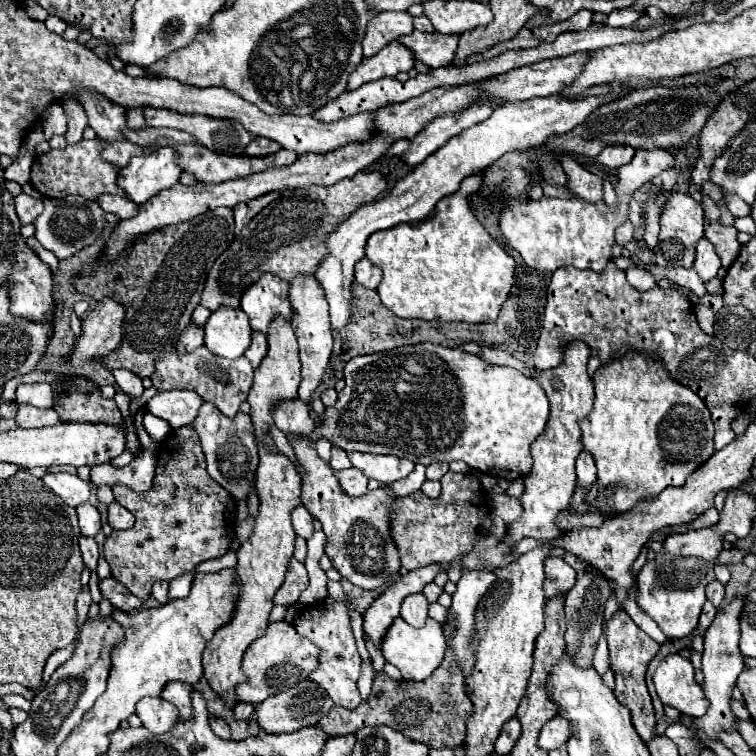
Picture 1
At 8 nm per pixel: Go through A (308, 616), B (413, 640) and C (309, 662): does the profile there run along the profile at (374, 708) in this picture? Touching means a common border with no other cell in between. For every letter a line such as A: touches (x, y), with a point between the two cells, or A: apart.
A: touches (347, 707)
B: touches (423, 679)
C: apart

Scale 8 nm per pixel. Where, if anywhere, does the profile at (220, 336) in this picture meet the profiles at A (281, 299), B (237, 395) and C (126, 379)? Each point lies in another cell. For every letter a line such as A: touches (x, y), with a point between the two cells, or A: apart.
A: touches (248, 317)
B: touches (220, 356)
C: apart

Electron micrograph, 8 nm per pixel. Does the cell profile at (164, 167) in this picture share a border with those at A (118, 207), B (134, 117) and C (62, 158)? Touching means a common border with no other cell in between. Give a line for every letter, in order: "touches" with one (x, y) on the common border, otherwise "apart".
A: touches (130, 200)
B: apart
C: touches (118, 184)

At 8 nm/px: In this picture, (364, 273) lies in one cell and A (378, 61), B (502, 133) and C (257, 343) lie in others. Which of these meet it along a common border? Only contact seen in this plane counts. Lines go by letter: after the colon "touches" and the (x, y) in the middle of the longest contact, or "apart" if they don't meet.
A: apart
B: touches (354, 267)
C: apart

